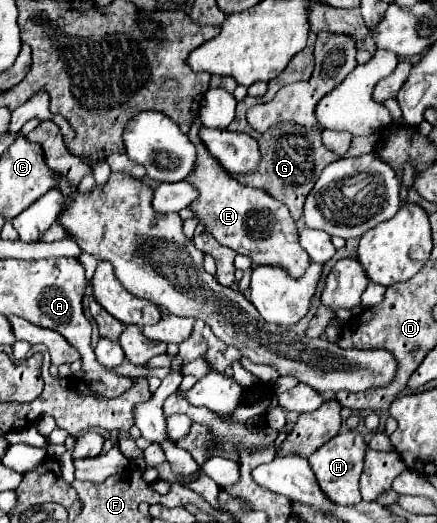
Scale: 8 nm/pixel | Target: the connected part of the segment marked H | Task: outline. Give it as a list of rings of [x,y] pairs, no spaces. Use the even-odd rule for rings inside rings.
[[[347,431],[335,435],[331,441],[321,445],[313,455],[309,455],[309,465],[317,477],[317,483],[331,501],[339,505],[353,505],[361,501],[359,475],[363,471],[363,451],[365,441],[359,435],[359,431]]]

